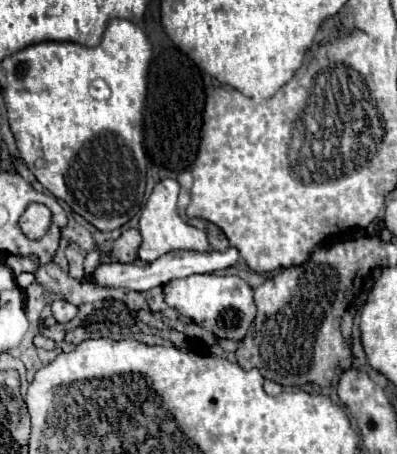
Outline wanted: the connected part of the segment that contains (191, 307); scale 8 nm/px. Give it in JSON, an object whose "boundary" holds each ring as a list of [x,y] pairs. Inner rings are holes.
{"boundary":[[[193,274],[187,278],[171,280],[163,286],[167,294],[167,304],[173,306],[183,316],[193,318],[199,326],[213,330],[217,338],[229,338],[241,342],[257,316],[257,306],[253,300],[251,286],[239,276],[211,276],[211,274]]]}

